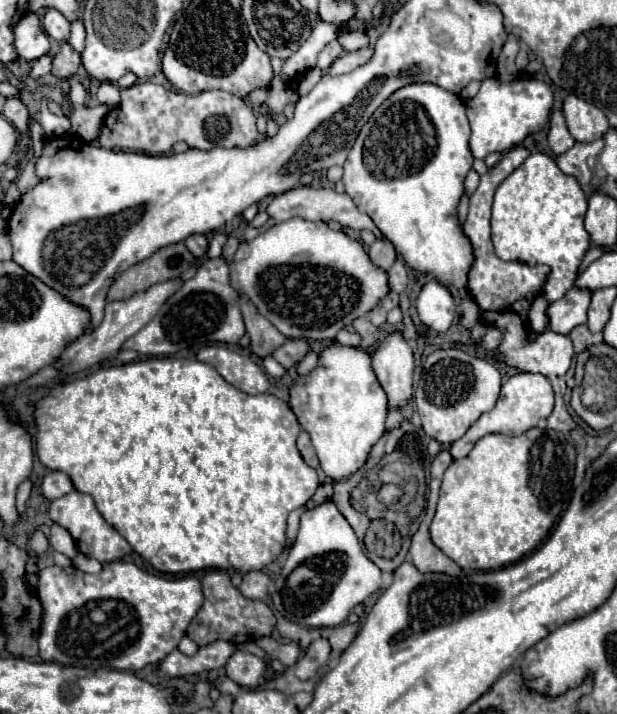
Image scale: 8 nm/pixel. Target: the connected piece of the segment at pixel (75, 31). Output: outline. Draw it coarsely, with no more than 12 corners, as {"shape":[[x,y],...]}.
{"shape":[[81,21],[71,23],[69,43],[77,53],[85,45],[85,27]]}

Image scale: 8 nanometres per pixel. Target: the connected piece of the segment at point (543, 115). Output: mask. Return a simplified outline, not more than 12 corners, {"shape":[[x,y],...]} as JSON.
{"shape":[[491,77],[467,101],[475,159],[539,131],[545,81]]}

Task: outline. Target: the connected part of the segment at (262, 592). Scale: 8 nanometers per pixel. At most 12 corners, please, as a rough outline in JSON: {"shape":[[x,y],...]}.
{"shape":[[263,571],[243,575],[239,591],[265,601],[269,577]]}

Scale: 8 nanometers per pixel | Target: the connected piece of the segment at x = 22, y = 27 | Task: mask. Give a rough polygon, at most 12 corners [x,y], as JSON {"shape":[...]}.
{"shape":[[35,15],[13,29],[17,53],[47,53],[49,41]]}

